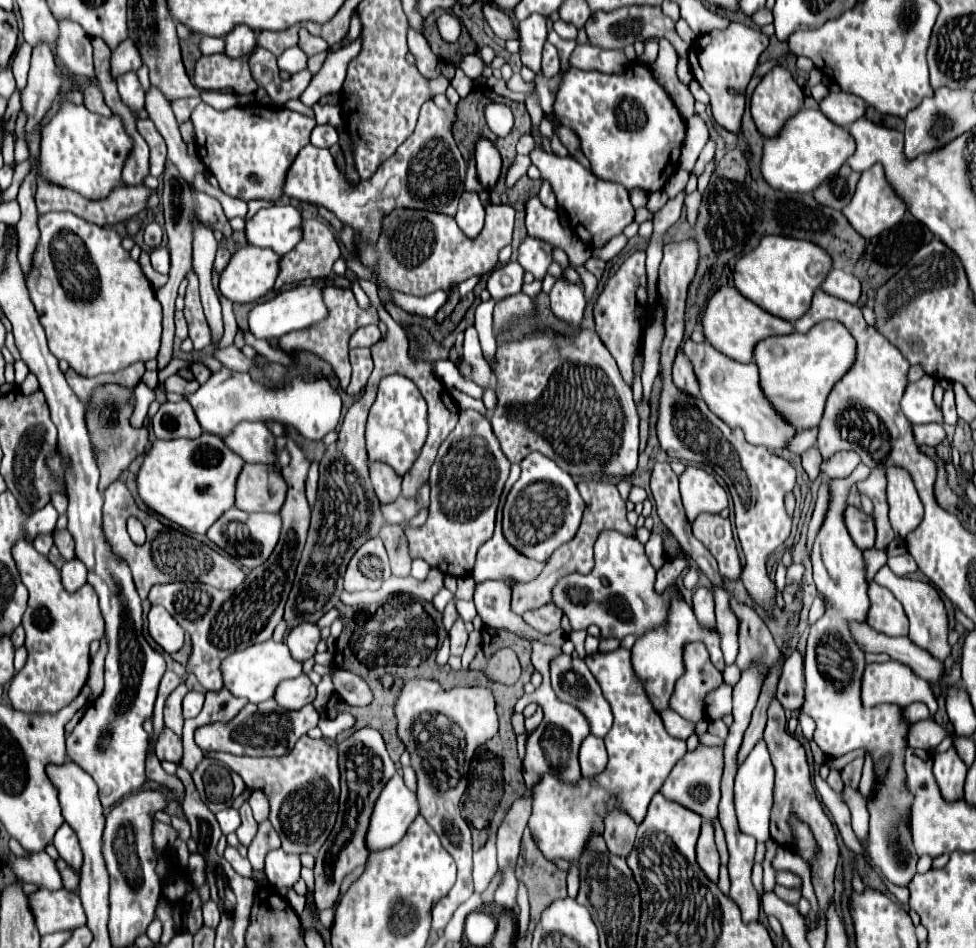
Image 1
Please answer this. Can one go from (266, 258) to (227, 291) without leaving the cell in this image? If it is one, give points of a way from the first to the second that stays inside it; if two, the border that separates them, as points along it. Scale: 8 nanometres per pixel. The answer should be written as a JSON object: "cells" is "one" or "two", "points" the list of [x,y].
{"cells":"one","points":[[227,288]]}

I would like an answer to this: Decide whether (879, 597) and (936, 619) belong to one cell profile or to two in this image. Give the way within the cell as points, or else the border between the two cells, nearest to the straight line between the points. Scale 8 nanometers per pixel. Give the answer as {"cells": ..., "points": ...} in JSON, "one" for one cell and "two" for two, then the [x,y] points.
{"cells":"two","points":[[871,582],[889,589],[894,594],[894,597],[902,603],[910,624],[908,636]]}

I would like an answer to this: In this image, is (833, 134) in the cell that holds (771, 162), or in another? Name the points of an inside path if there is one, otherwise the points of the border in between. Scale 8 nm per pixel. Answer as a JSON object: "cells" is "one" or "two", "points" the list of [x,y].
{"cells":"one","points":[[790,136],[824,140],[836,137]]}

